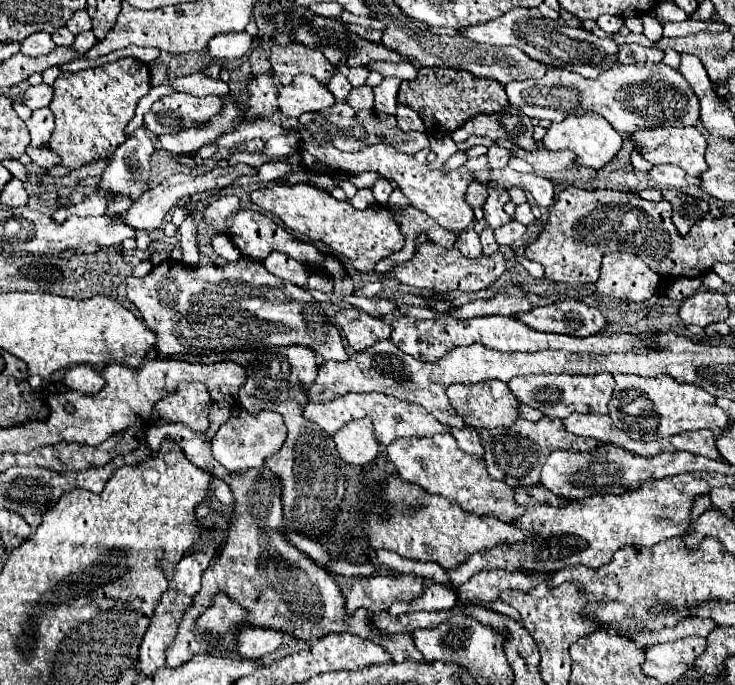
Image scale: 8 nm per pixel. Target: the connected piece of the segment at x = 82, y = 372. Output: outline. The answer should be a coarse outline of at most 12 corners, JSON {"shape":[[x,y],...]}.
{"shape":[[76,365],[66,371],[64,385],[94,395],[104,385],[96,369]]}

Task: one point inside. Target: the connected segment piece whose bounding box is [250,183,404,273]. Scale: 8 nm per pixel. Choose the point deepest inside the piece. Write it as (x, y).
(365, 237)

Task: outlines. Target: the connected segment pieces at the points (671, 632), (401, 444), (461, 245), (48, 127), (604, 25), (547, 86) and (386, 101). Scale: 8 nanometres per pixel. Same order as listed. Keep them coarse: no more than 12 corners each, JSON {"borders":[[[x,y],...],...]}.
{"borders":[[[688,617],[660,633],[630,633],[644,647],[682,637],[708,637],[714,621]],[[450,433],[396,439],[402,479],[506,523],[526,511]],[[474,229],[458,233],[456,249],[466,257],[480,257],[482,245]],[[48,107],[34,111],[28,125],[30,145],[46,147],[54,131]],[[602,15],[598,27],[606,33],[616,33],[622,25],[620,17]],[[614,65],[598,79],[548,69],[512,81],[524,115],[602,115],[624,139],[696,125],[700,101],[660,65]],[[400,79],[374,87],[374,109],[396,115]]]}

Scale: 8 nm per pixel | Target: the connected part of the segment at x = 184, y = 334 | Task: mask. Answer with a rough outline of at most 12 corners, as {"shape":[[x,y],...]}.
{"shape":[[242,257],[168,259],[126,293],[164,355],[306,345],[348,359],[310,291]]}

